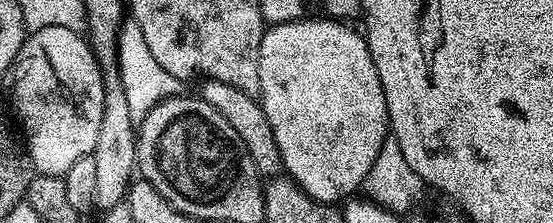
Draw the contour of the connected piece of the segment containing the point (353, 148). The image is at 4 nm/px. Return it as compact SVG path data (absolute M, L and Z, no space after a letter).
M322 17L298 19L292 23L276 23L268 26L266 30L264 30L261 41L259 42L257 98L259 102L263 104L263 112L269 121L269 125L273 129L273 137L277 141L279 160L283 162L284 172L295 180L295 183L309 198L315 199L319 203L339 205L348 197L354 196L356 192L362 188L369 169L373 169L373 165L381 153L381 145L389 137L389 124L387 122L385 93L381 89L381 77L377 77L377 65L373 65L373 57L367 48L366 38L364 38L360 32L358 35L358 33L351 28L351 25L348 25L346 22Z

